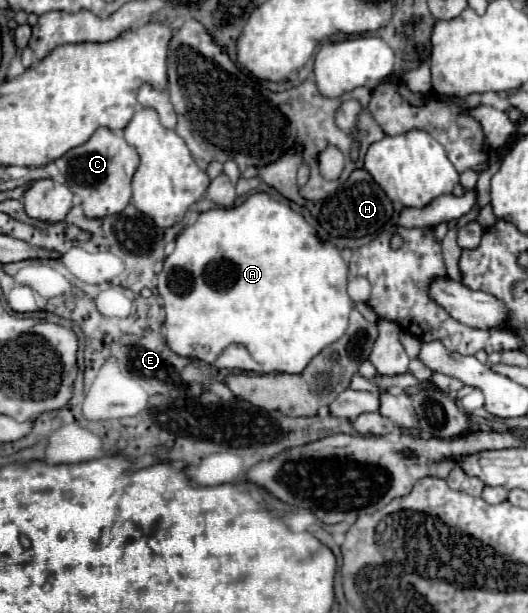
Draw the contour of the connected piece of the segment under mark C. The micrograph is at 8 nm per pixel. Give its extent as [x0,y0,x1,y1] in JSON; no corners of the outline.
[55,127,139,219]

